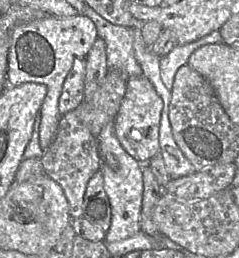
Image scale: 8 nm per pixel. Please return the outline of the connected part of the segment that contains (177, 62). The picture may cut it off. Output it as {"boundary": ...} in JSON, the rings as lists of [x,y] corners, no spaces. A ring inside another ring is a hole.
{"boundary":[[[219,30],[190,43],[177,44],[167,55],[160,60],[160,78],[164,86],[171,90],[174,77],[178,69],[187,64],[191,54],[198,48],[213,43],[222,43]]]}

